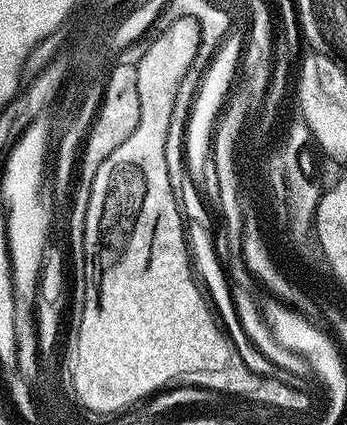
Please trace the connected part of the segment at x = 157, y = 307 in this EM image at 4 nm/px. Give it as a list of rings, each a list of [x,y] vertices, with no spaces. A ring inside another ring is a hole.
[[[174,21],[170,25],[164,26],[160,32],[162,33],[146,47],[145,54],[139,59],[136,58],[135,61],[137,67],[137,86],[139,87],[139,123],[135,127],[135,131],[131,131],[131,135],[127,135],[127,139],[123,139],[123,143],[119,143],[119,147],[115,147],[115,151],[111,151],[111,155],[107,155],[107,159],[103,159],[99,171],[95,171],[95,179],[91,183],[90,189],[90,201],[87,203],[85,239],[89,243],[103,243],[105,247],[103,247],[103,249],[97,249],[97,289],[89,289],[89,329],[81,331],[81,346],[75,349],[75,381],[79,383],[79,391],[82,392],[83,399],[93,409],[117,409],[123,403],[127,403],[131,407],[136,406],[143,399],[143,395],[151,395],[152,392],[165,389],[172,380],[176,379],[177,375],[185,374],[185,369],[221,369],[221,365],[227,363],[227,359],[230,358],[230,354],[232,353],[231,343],[226,343],[225,336],[215,328],[213,321],[209,321],[209,313],[205,313],[205,305],[201,305],[201,297],[197,297],[197,289],[193,289],[193,284],[189,281],[189,269],[185,269],[185,249],[181,249],[181,225],[177,225],[177,209],[173,209],[173,197],[171,195],[173,191],[169,185],[166,152],[164,151],[165,146],[167,146],[168,131],[174,128],[173,116],[175,114],[175,108],[173,108],[173,104],[177,101],[177,87],[180,85],[181,79],[188,73],[189,68],[195,65],[195,62],[198,60],[198,57],[193,54],[195,30],[193,29],[192,23],[177,23]]]

